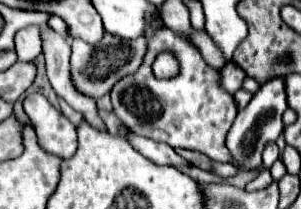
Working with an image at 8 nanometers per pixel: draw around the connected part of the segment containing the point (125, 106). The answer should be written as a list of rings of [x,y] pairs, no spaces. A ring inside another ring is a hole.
[[[160,27],[148,37],[146,55],[140,69],[122,77],[122,81],[112,87],[114,113],[122,125],[136,135],[168,143],[174,149],[194,149],[214,161],[235,165],[226,147],[226,133],[230,131],[238,111],[234,97],[220,85],[220,79],[220,69],[210,67],[202,59],[198,47],[186,35],[180,35],[168,27]],[[164,49],[176,49],[176,57],[180,57],[182,71],[180,77],[174,77],[172,81],[160,81],[152,73],[152,61],[156,59],[156,53]]]

